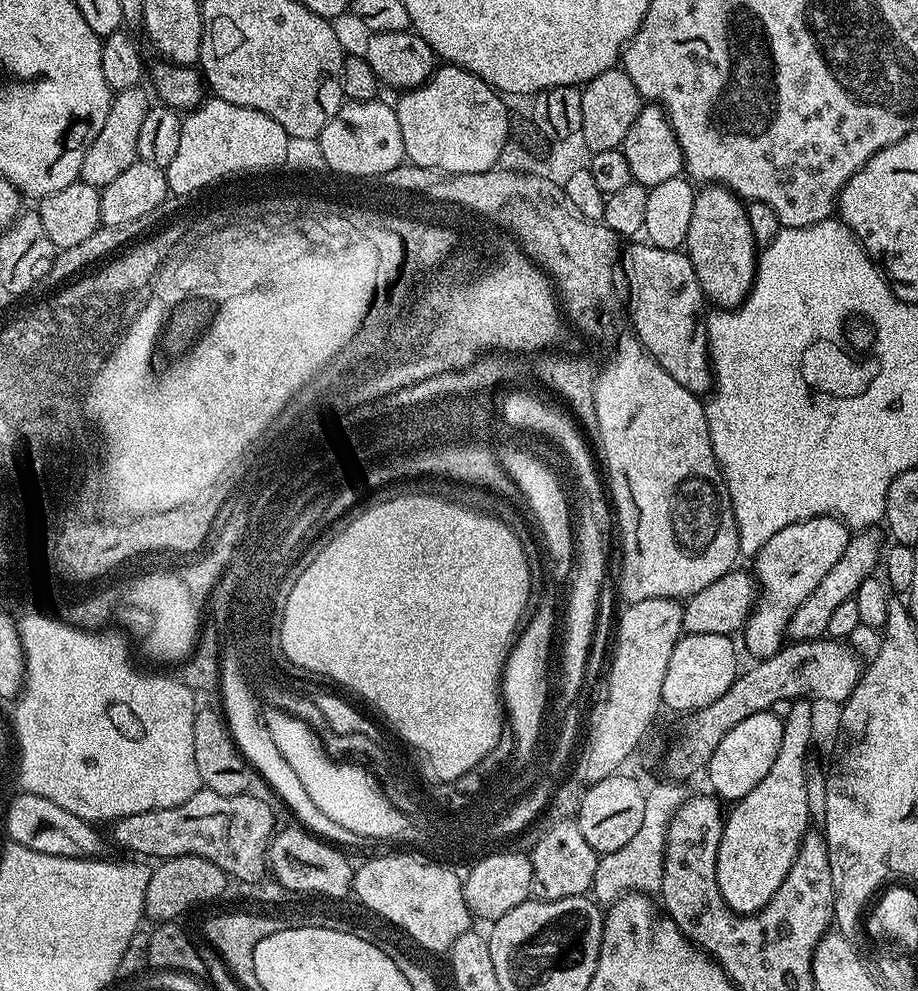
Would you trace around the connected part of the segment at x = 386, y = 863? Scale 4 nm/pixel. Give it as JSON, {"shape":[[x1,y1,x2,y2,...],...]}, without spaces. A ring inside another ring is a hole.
{"shape":[[400,852,397,856,376,856,355,869,352,885,359,888,360,896,367,904,400,921,424,944,444,948,456,933,467,932,470,928,464,885,461,877,456,877,455,867,424,856,411,856,408,852]]}

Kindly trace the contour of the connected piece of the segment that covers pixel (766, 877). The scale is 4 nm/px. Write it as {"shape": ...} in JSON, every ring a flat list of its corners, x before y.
{"shape":[[801,698,792,701,790,714,783,717,782,746,770,765,766,778,742,799,727,809,722,830,722,842,716,859,716,881,726,906,739,914,751,916,760,912,774,898,782,878,790,874,790,866,810,830,806,778,809,767,804,766,808,742,812,738,813,701]]}

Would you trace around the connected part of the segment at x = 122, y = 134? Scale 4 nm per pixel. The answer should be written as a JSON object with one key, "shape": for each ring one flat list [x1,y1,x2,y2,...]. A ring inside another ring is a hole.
{"shape":[[143,87,119,89,110,102,110,114,106,114,106,123,102,126,102,134,90,142,90,150,86,150,86,158,82,158,80,180,83,183,102,189,110,186,118,174,134,166,138,158,138,134,142,130,142,122,150,107,150,99,143,92]]}

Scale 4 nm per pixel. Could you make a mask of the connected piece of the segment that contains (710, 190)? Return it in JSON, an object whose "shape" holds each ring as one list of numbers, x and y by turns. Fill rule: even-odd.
{"shape":[[704,186,697,191,686,251,698,274,700,289,711,303,716,303,713,305,737,308,744,303,756,281,758,245,750,230,745,201,735,192,719,186]]}

